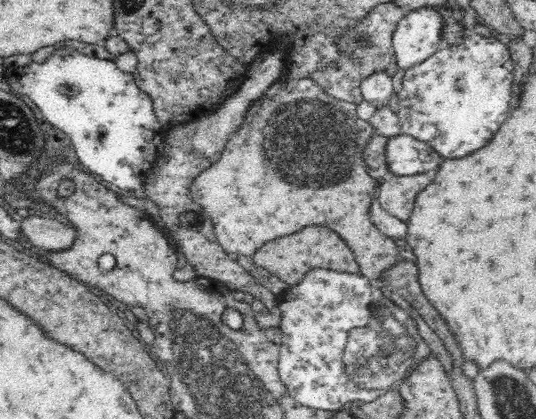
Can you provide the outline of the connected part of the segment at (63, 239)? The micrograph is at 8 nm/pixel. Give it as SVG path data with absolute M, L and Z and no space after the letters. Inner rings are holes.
M29 214L19 223L20 234L44 251L69 248L76 242L76 229L50 218Z

